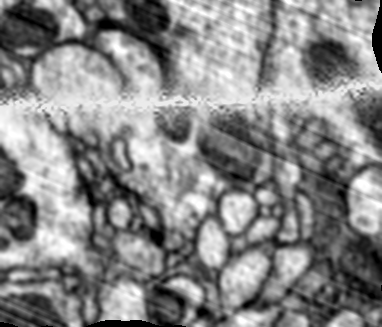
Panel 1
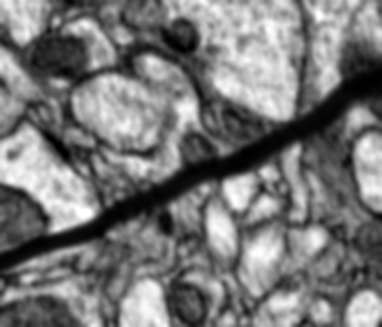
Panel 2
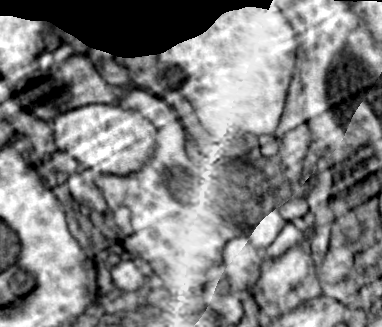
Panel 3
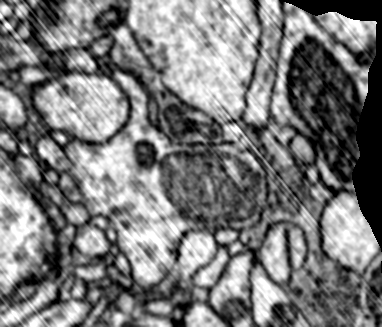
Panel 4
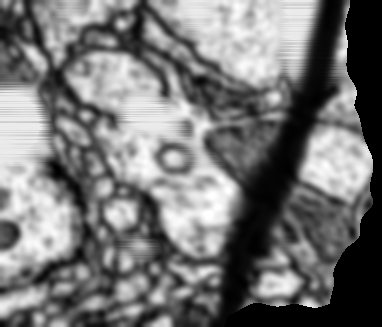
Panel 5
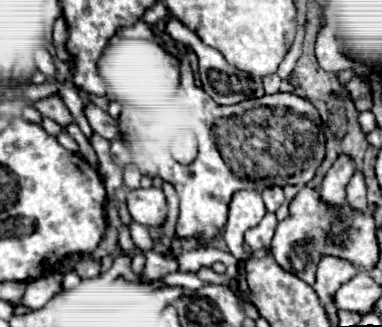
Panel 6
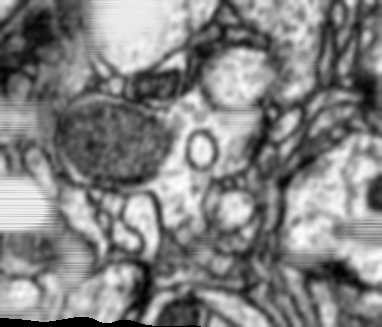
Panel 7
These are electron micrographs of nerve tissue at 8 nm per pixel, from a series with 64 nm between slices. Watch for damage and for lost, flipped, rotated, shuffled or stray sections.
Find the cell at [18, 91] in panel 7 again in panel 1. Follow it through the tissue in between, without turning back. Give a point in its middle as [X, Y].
[313, 134]

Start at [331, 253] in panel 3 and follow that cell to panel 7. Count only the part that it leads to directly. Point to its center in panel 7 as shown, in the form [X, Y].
[34, 160]

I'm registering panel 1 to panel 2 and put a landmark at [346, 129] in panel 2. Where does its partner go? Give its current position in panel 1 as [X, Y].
[348, 166]

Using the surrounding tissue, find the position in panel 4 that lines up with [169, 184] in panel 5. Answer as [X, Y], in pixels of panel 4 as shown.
[133, 210]

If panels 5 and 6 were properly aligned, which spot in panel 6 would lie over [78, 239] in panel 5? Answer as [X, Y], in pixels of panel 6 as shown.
[99, 231]

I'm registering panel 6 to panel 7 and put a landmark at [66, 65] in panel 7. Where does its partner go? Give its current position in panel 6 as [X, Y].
[320, 64]

